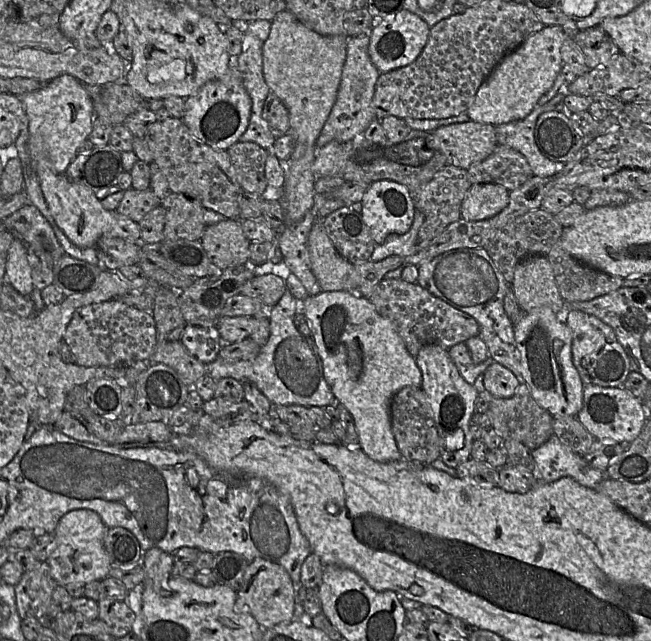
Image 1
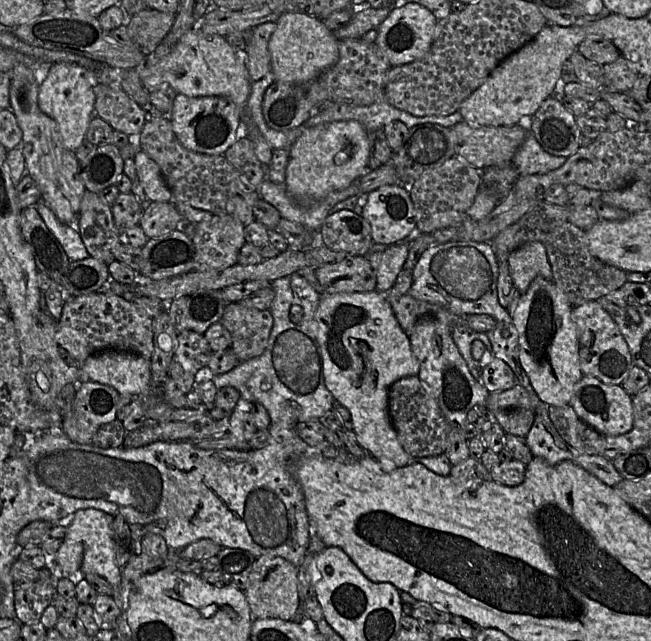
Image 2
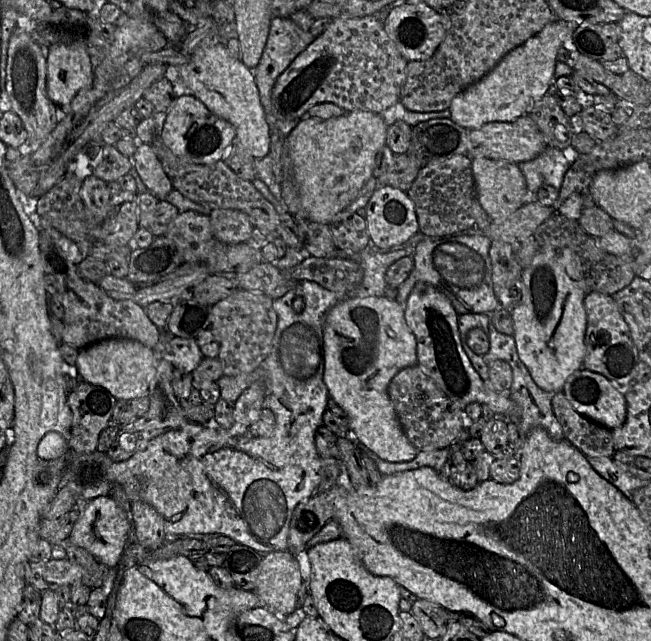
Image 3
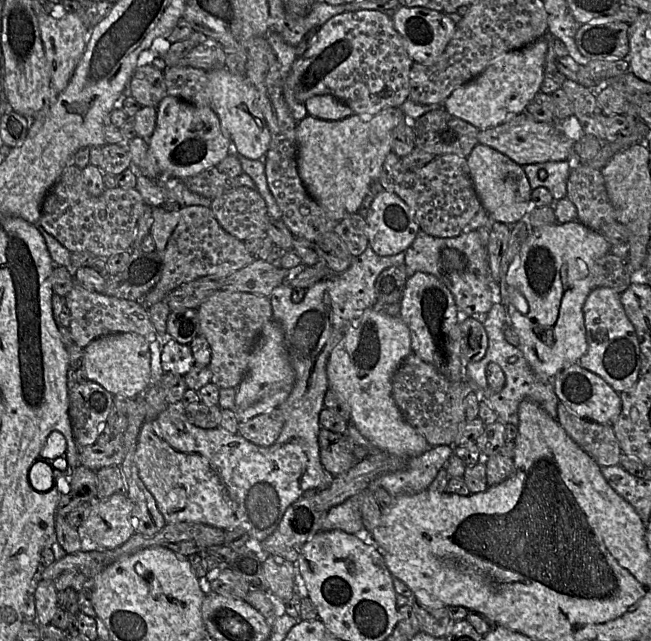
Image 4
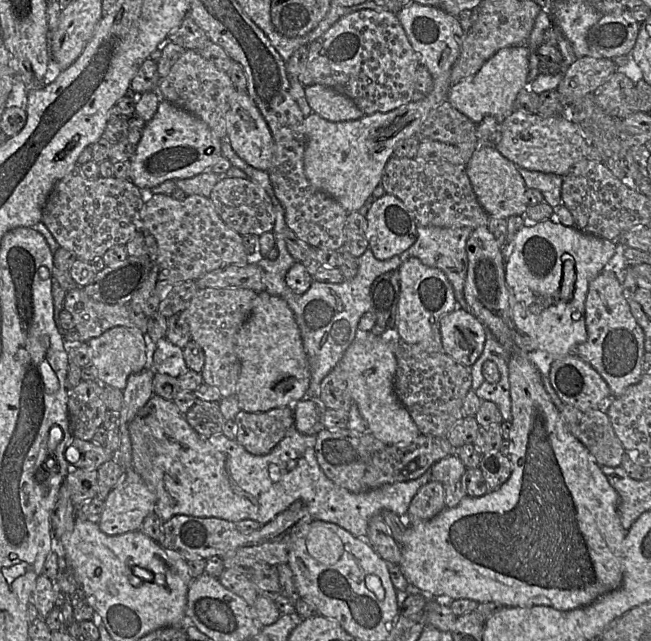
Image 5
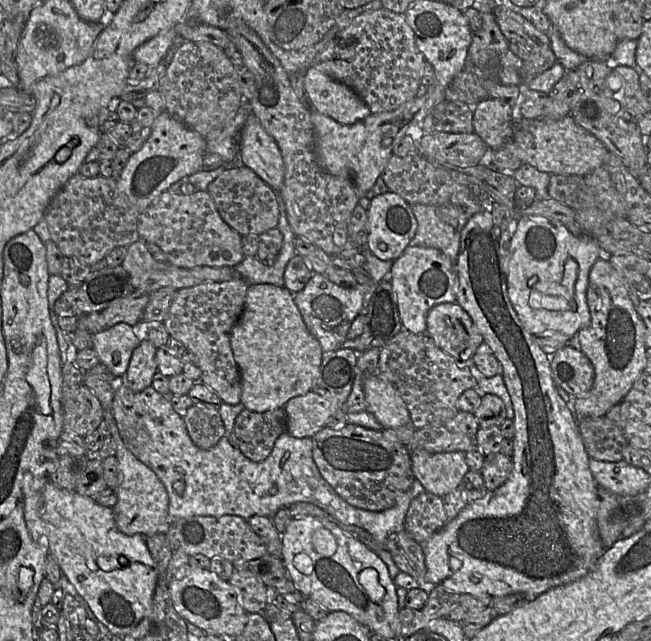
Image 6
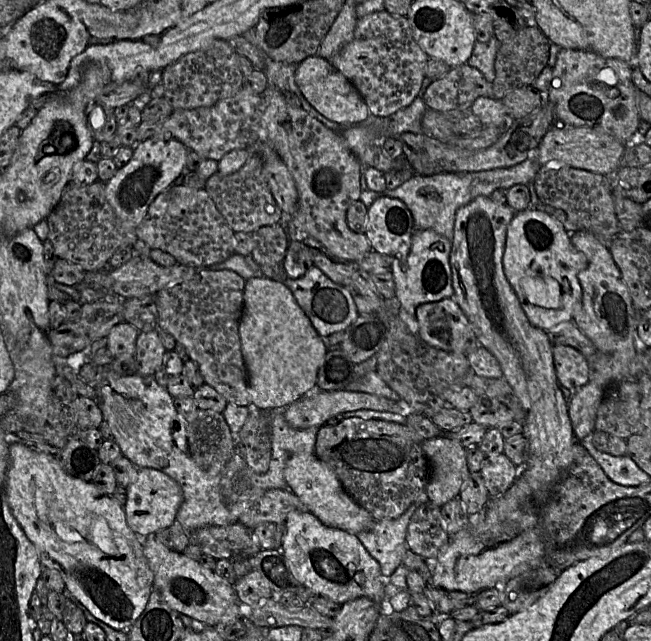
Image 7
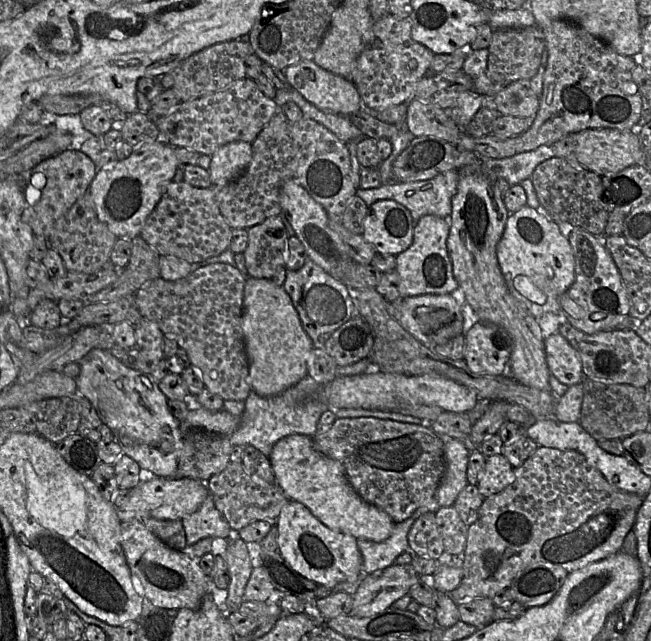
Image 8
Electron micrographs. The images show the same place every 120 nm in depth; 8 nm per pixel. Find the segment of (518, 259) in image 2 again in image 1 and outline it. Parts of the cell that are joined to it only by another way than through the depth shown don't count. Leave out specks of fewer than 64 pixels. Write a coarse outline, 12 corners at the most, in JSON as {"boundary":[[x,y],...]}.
{"boundary":[[545,255],[515,268],[511,289],[523,313],[566,303]]}

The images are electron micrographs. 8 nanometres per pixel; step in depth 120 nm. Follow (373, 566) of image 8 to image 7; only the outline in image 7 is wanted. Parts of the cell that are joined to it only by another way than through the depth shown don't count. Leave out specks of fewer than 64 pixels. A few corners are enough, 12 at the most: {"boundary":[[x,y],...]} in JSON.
{"boundary":[[416,500],[398,518],[356,534],[389,579],[409,549]]}

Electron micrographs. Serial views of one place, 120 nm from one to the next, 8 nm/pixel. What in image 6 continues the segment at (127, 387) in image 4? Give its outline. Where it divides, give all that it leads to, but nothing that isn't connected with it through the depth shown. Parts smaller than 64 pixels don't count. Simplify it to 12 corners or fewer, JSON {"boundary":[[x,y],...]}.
{"boundary":[[117,323],[92,348],[116,378],[141,342],[139,327]]}

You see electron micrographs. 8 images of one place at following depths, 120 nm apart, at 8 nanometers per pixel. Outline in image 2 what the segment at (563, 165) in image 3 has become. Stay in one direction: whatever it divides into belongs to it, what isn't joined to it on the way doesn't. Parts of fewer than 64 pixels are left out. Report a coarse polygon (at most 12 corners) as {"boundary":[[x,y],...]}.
{"boundary":[[531,131],[512,165],[519,177],[562,167],[567,158],[547,153]]}

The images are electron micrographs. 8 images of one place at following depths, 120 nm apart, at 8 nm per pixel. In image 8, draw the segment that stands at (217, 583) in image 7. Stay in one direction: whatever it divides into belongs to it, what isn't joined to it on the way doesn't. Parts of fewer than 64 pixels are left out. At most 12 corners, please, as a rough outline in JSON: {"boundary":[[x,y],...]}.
{"boundary":[[142,521],[121,523],[132,576],[153,606],[196,610],[213,581]]}

